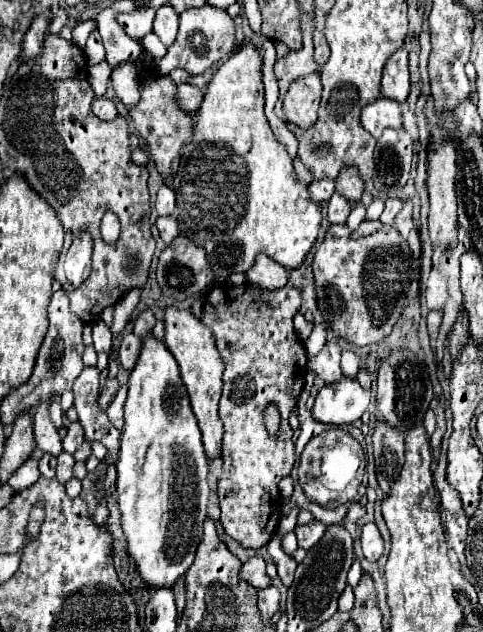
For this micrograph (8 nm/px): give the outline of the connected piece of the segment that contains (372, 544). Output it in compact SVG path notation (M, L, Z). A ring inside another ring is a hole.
M375 523L363 525L361 547L363 547L363 555L365 555L367 561L379 561L381 559L381 555L383 555L383 537L381 537Z

